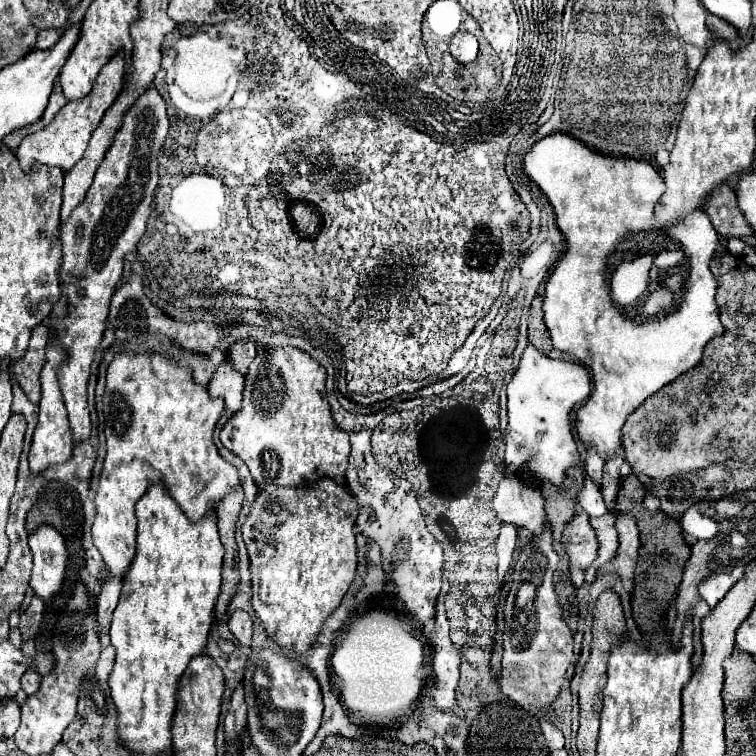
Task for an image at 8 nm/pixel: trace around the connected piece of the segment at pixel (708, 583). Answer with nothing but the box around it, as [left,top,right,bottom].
[700,567,744,607]

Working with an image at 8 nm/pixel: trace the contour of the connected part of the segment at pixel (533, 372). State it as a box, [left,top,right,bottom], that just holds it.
[506,345,590,485]

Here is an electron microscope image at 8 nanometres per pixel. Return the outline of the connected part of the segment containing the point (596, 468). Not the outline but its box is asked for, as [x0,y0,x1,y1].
[586,449,604,487]

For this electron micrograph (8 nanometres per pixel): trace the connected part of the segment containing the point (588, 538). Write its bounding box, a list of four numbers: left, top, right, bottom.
[564,515,598,587]

